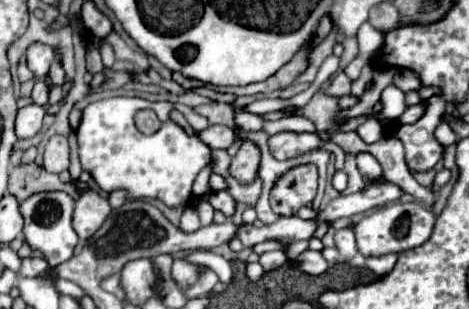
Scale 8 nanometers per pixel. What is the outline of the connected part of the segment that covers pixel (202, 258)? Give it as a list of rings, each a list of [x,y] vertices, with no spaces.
[[[200,250],[200,252],[192,252],[188,258],[188,262],[194,262],[194,264],[202,264],[202,266],[208,266],[210,270],[214,270],[220,278],[222,284],[228,284],[232,280],[232,268],[230,268],[230,262],[224,260],[222,256],[214,254],[214,252],[206,252],[206,250]]]

